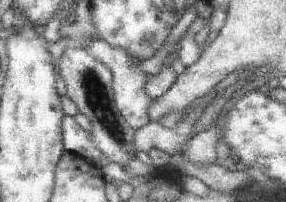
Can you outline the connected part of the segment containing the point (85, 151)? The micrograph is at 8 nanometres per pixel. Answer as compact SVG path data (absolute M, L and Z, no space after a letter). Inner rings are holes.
M65 114L61 124L61 137L65 151L81 156L87 160L96 158L103 164L110 162L108 156L95 148L90 138L89 131L85 131L81 126L77 125L73 116Z

